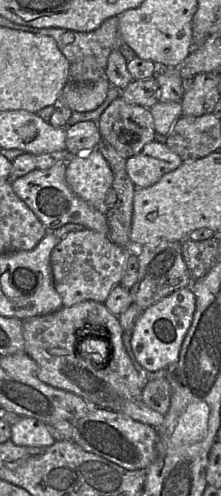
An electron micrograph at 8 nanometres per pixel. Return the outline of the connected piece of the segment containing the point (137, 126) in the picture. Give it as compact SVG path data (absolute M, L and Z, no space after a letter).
M121 95L102 112L97 123L101 138L124 157L137 154L146 143L154 140L155 130L150 108L127 103Z

